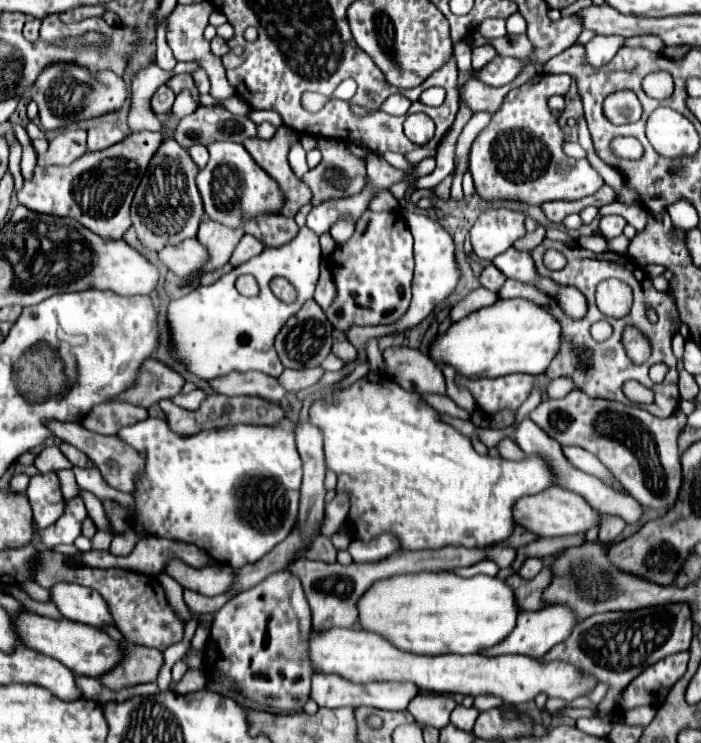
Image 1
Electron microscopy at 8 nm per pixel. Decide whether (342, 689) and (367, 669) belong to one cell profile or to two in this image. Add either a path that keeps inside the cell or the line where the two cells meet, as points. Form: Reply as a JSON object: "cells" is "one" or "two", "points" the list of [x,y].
{"cells":"two","points":[[314,673],[336,674],[355,684],[368,684],[369,682],[376,681],[412,682],[418,686],[420,691]]}

